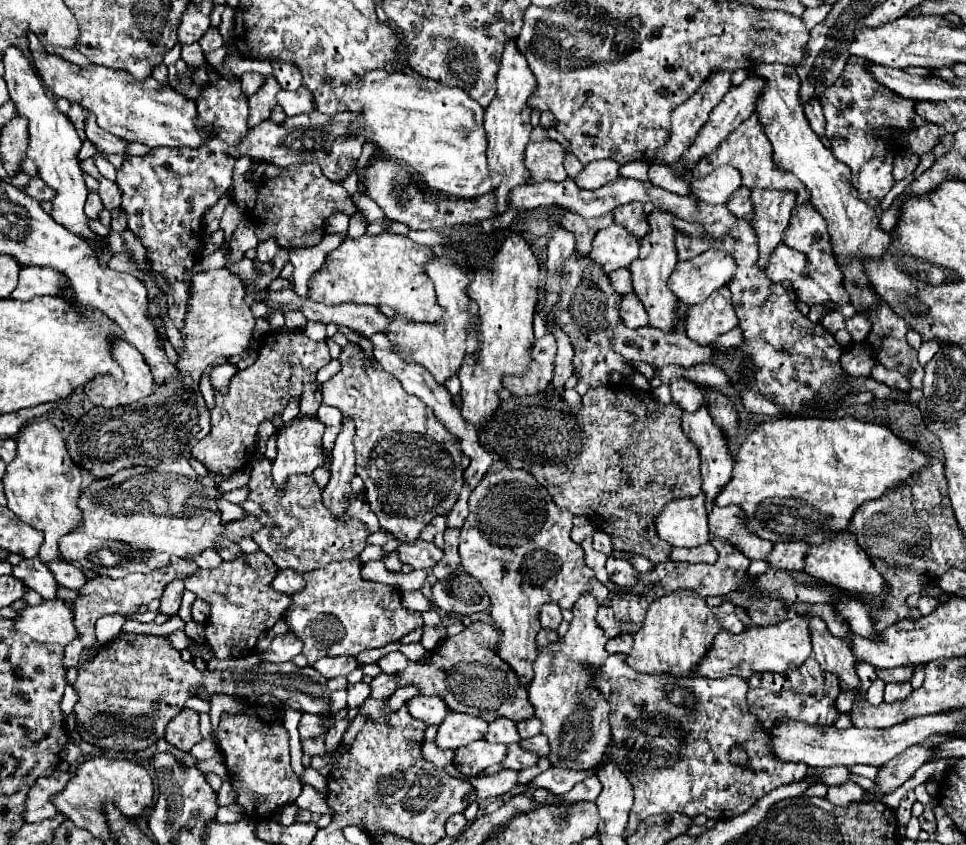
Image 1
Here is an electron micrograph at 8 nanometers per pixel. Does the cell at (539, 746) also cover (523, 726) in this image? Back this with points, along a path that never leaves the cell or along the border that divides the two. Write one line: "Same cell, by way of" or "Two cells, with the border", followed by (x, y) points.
Two cells, with the border (521, 739), (528, 739), (532, 736), (537, 736), (538, 734), (541, 734)

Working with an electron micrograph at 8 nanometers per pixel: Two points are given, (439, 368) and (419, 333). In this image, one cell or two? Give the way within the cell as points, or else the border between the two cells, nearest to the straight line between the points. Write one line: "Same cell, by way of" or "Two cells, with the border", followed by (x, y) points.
Same cell, by way of (436, 359), (430, 333)

